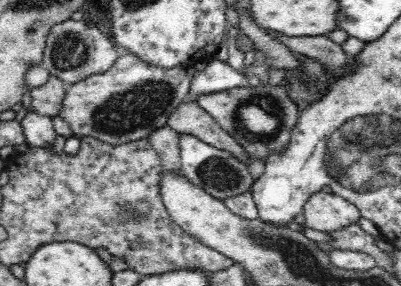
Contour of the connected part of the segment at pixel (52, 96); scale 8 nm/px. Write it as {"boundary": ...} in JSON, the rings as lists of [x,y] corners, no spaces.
{"boundary":[[[54,75],[47,78],[46,84],[30,90],[34,112],[52,118],[58,116],[64,108],[68,84]]]}

